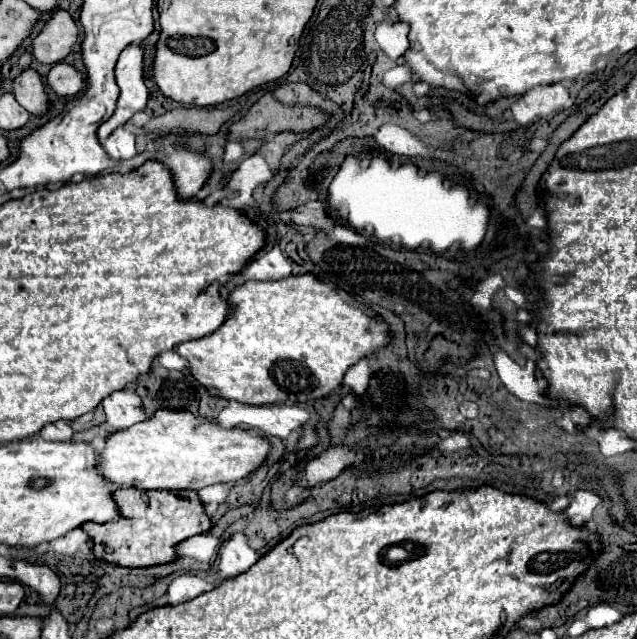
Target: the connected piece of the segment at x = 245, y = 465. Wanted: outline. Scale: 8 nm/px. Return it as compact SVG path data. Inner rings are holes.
M157 409L149 419L133 427L109 433L105 449L97 455L97 471L103 479L117 485L133 485L137 489L201 489L217 483L235 483L257 469L269 451L269 443L243 429L225 429L215 421L199 421L189 411Z

